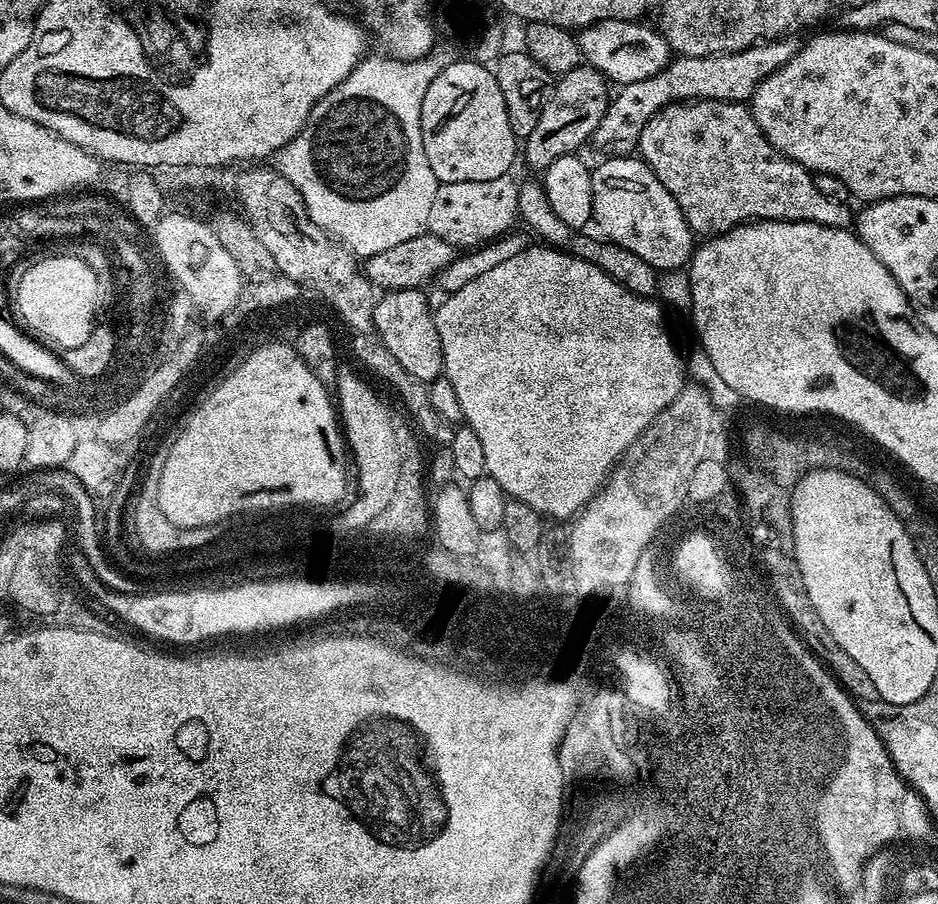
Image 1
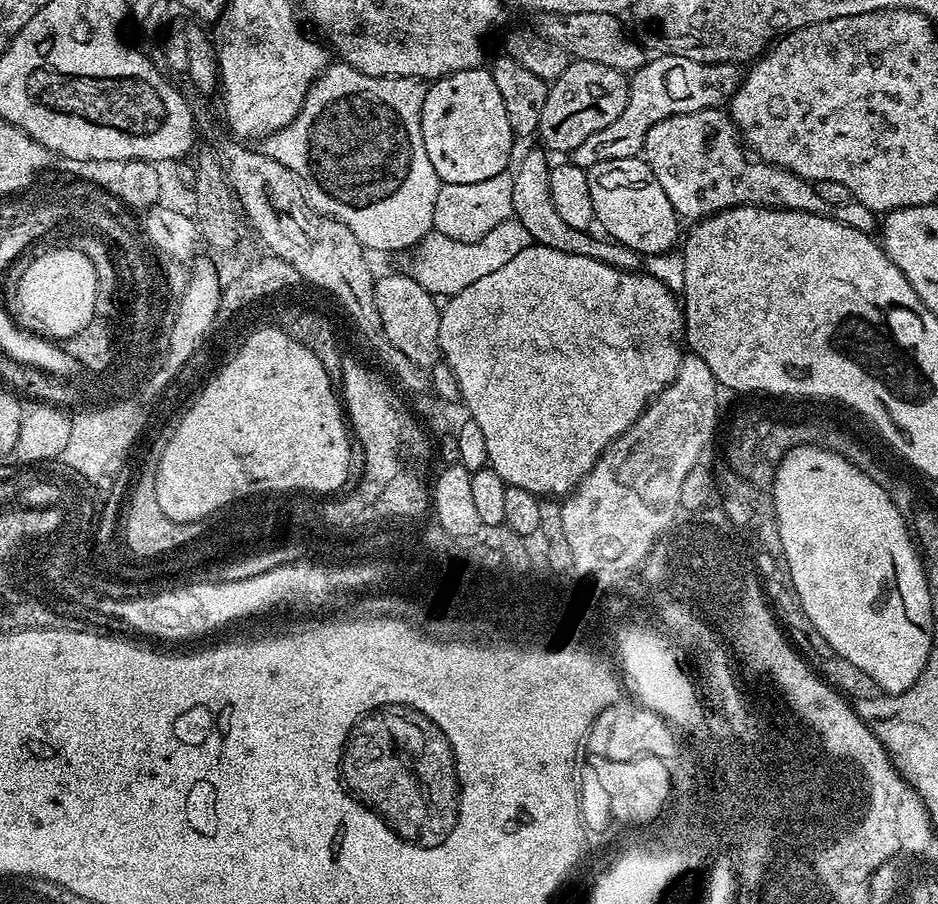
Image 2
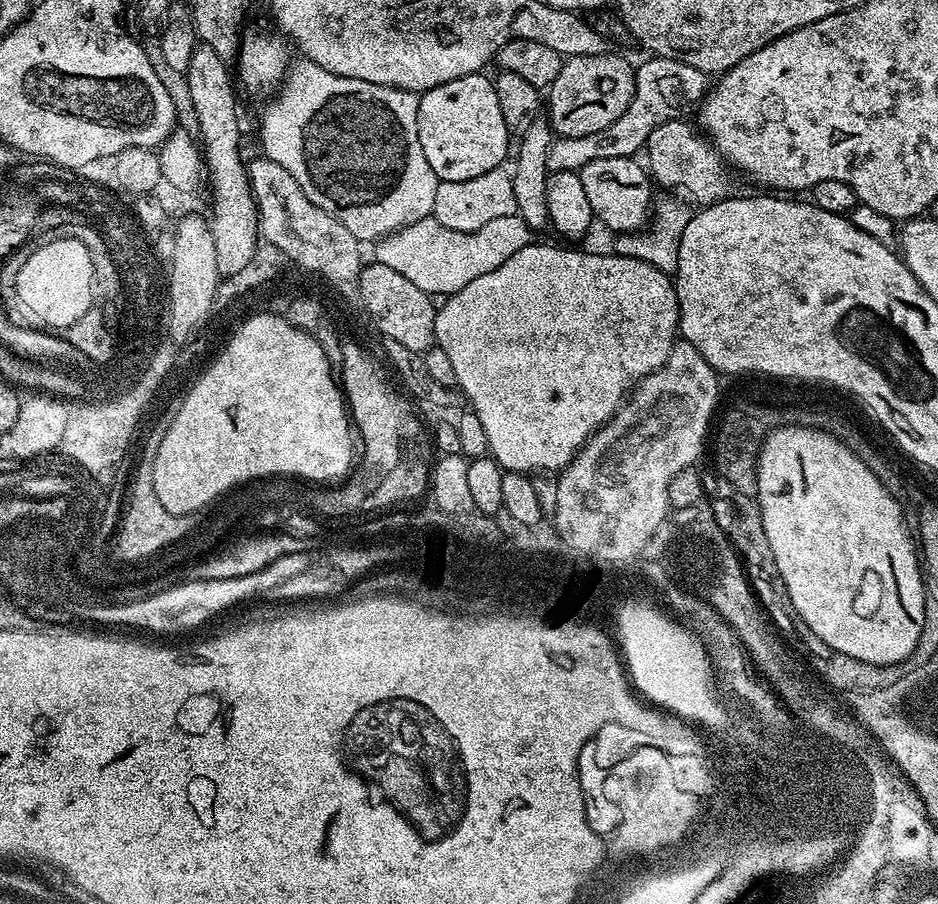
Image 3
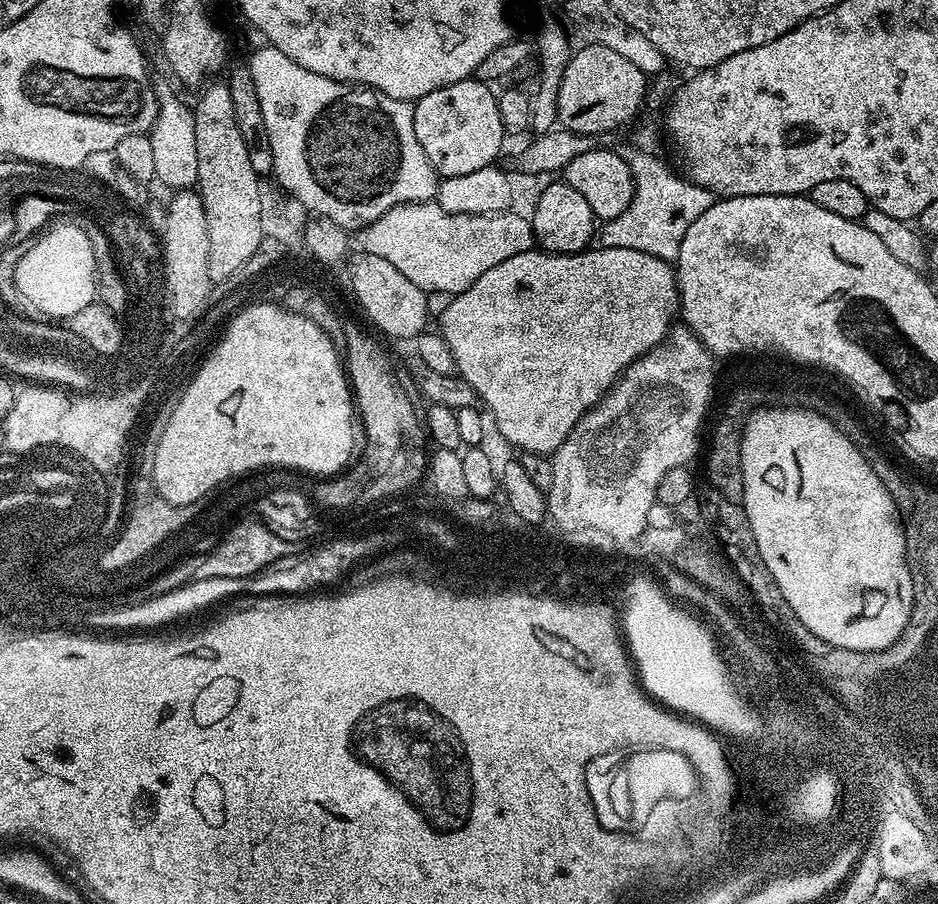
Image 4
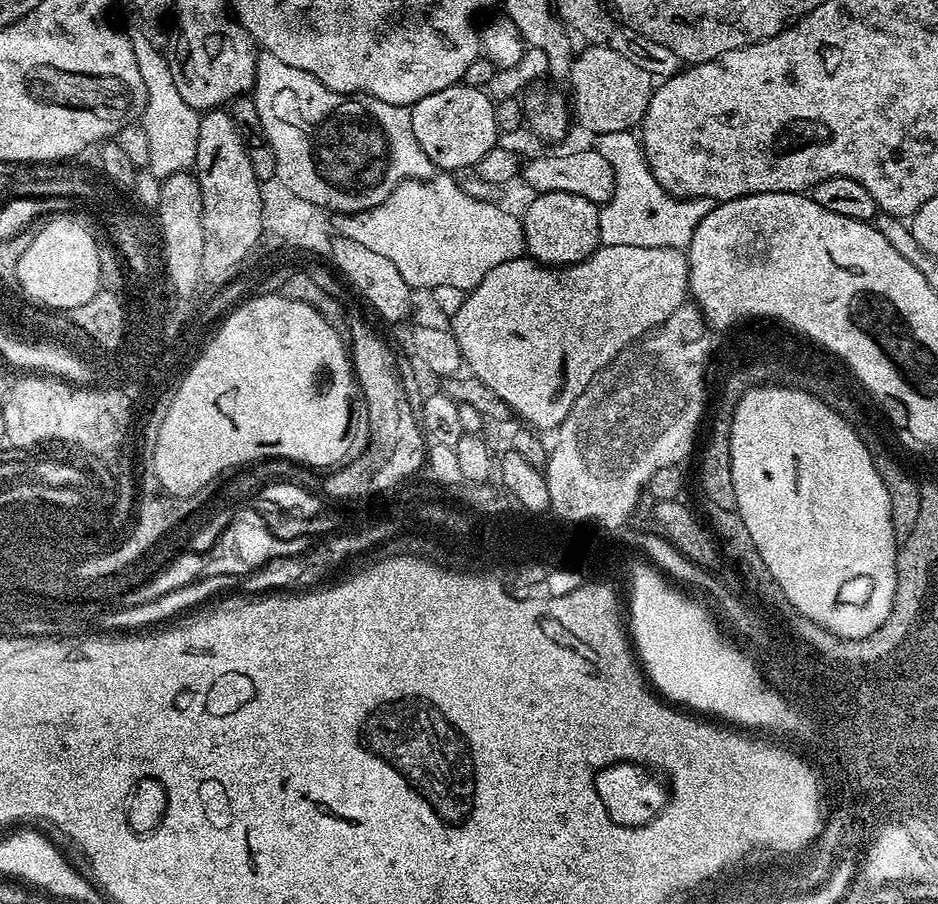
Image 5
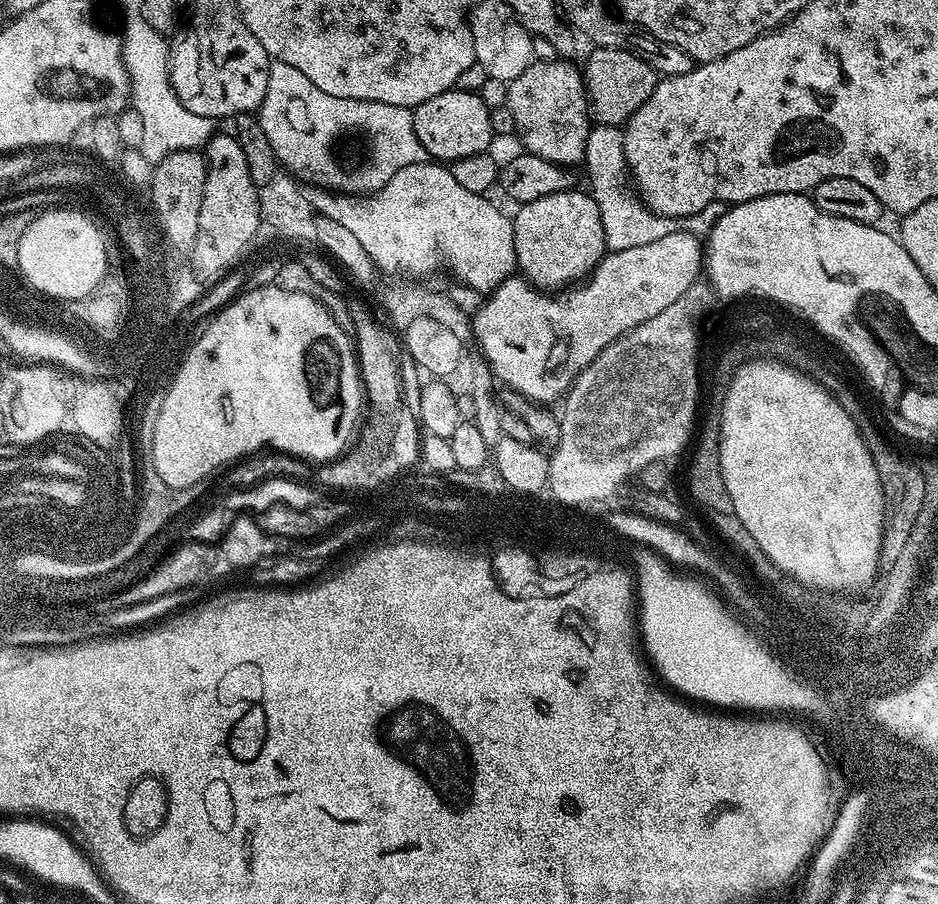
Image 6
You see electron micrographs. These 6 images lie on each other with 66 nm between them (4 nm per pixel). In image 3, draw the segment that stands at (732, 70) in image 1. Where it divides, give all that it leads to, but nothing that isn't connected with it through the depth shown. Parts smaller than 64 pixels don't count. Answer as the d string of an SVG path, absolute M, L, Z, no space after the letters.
M649 55L639 65L635 65L633 100L629 108L616 122L611 122L604 130L582 137L559 137L553 139L546 154L549 173L579 172L587 163L602 158L635 157L636 151L648 143L650 134L658 130L668 120L687 117L688 111L699 109L710 91L709 73L698 70L674 56Z

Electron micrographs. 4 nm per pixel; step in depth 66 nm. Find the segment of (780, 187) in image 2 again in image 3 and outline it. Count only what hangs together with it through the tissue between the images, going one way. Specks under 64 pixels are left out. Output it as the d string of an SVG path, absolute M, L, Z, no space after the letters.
M684 118L668 120L662 126L658 126L654 134L650 134L646 145L646 153L648 152L646 168L651 179L656 182L658 180L666 188L673 188L676 191L673 193L687 198L696 206L707 206L716 204L719 200L729 199L734 192L733 169L717 152L707 135L695 123L692 125L687 124L688 122Z

